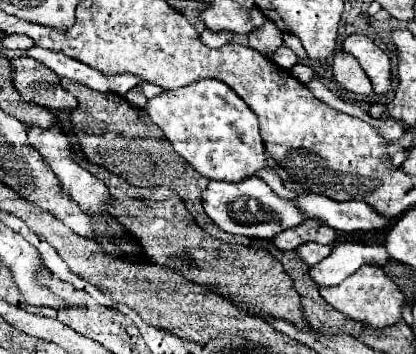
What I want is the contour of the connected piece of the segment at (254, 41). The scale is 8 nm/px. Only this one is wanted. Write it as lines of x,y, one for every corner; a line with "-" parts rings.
269,20
263,24
261,30
249,34
249,46
261,54
271,54
283,44
283,32
271,24

